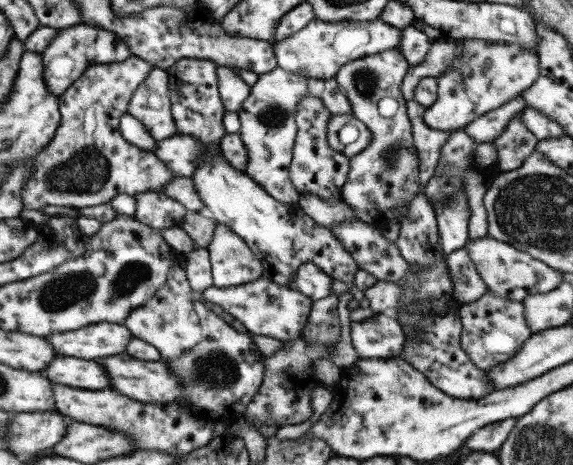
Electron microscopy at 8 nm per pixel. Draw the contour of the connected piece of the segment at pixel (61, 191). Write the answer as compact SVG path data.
M131 55L126 58L124 62L112 63L110 65L90 66L90 69L86 71L85 75L77 82L74 82L70 89L66 90L64 95L59 96L61 102L61 126L58 128L57 134L54 136L53 141L49 143L44 151L41 151L35 157L33 161L33 174L31 178L26 182L25 189L23 191L23 202L26 209L39 210L49 205L55 205L56 207L92 207L102 203L110 202L118 194L137 194L150 190L153 192L161 191L163 185L166 185L170 180L173 180L173 173L162 163L153 152L142 151L139 147L131 144L129 141L125 141L120 132L118 132L118 119L123 113L128 110L129 99L133 95L133 91L148 77L153 65L148 63L144 59L134 57Z

